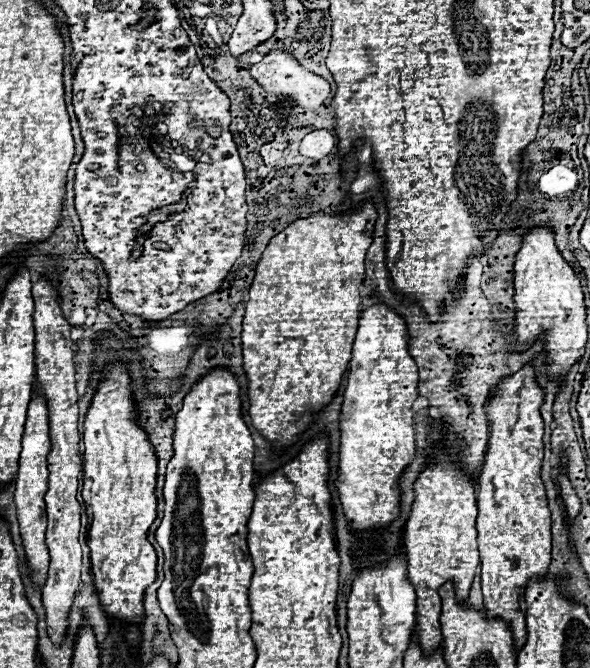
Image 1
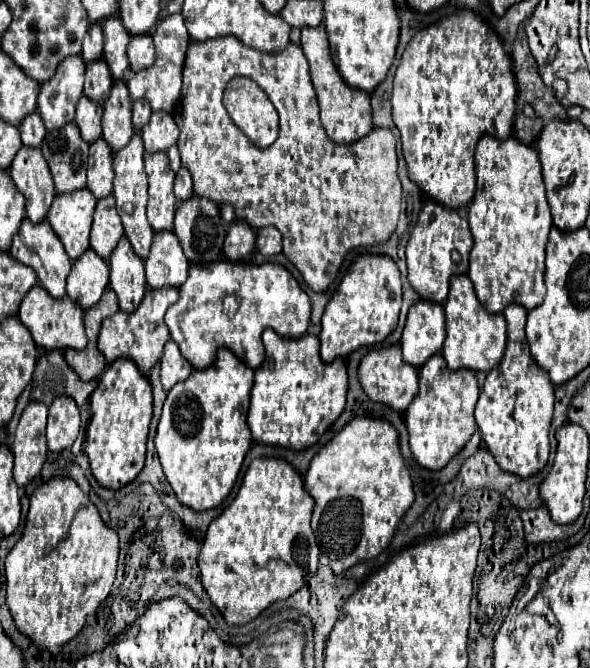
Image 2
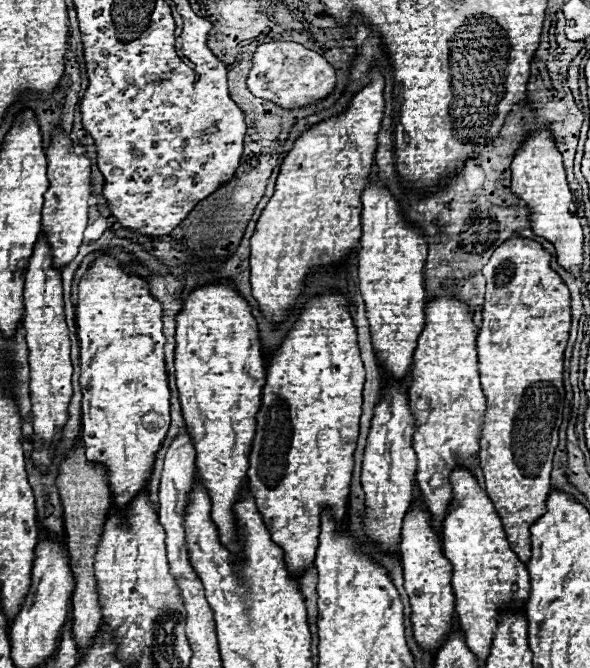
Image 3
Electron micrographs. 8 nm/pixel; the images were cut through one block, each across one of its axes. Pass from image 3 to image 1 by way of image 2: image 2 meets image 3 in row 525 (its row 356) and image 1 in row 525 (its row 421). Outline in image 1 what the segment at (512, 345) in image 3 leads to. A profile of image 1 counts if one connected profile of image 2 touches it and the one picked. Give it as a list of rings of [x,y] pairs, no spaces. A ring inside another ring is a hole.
[[[532,364],[498,382],[496,392],[486,400],[484,412],[490,428],[484,466],[478,476],[478,548],[482,566],[482,594],[488,618],[502,618],[514,632],[516,648],[526,642],[524,588],[532,578],[542,578],[550,566],[550,510],[540,480],[544,458],[544,422],[540,406],[544,390],[536,382]]]

